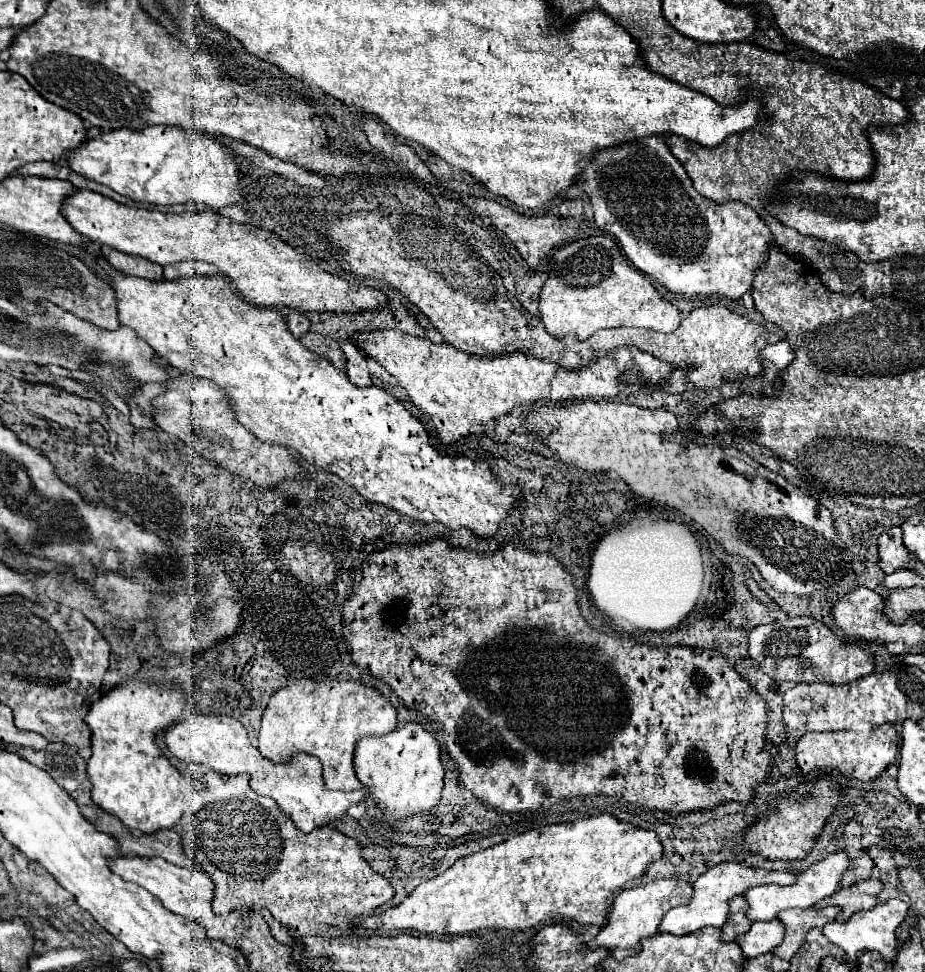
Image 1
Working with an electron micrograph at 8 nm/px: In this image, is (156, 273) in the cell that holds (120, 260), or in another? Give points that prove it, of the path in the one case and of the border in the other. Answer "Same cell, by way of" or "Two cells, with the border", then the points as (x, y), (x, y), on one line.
Same cell, by way of (148, 274)

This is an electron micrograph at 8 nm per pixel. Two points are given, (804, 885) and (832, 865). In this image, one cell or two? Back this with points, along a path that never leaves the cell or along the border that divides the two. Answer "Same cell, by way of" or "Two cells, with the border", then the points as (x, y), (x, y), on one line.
Same cell, by way of (802, 881), (811, 878)

